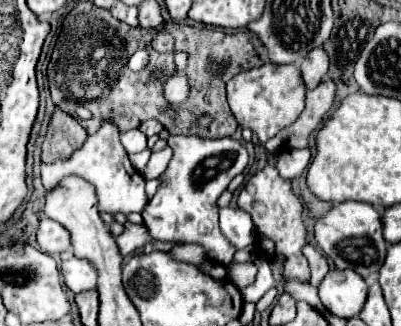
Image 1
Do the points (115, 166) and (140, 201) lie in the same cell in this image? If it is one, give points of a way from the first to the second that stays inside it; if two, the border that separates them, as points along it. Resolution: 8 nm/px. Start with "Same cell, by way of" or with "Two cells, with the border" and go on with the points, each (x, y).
Same cell, by way of (113, 181)

